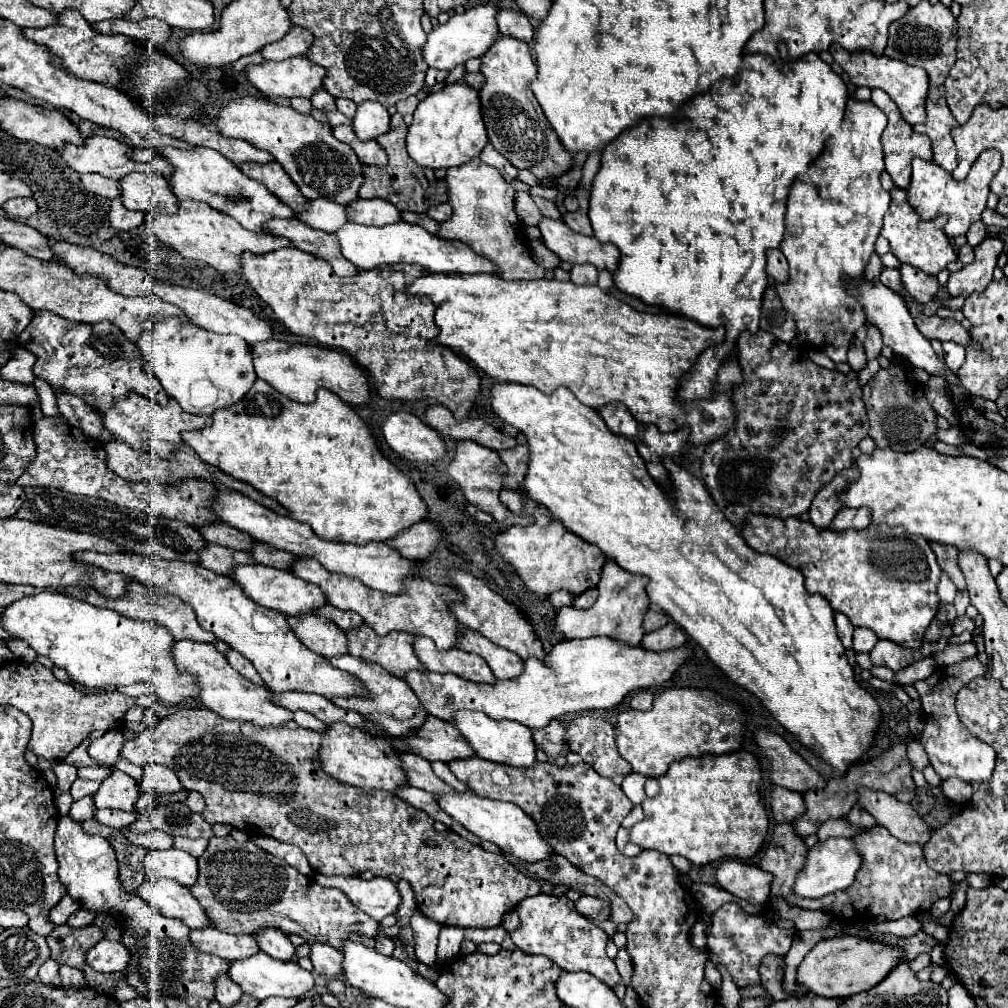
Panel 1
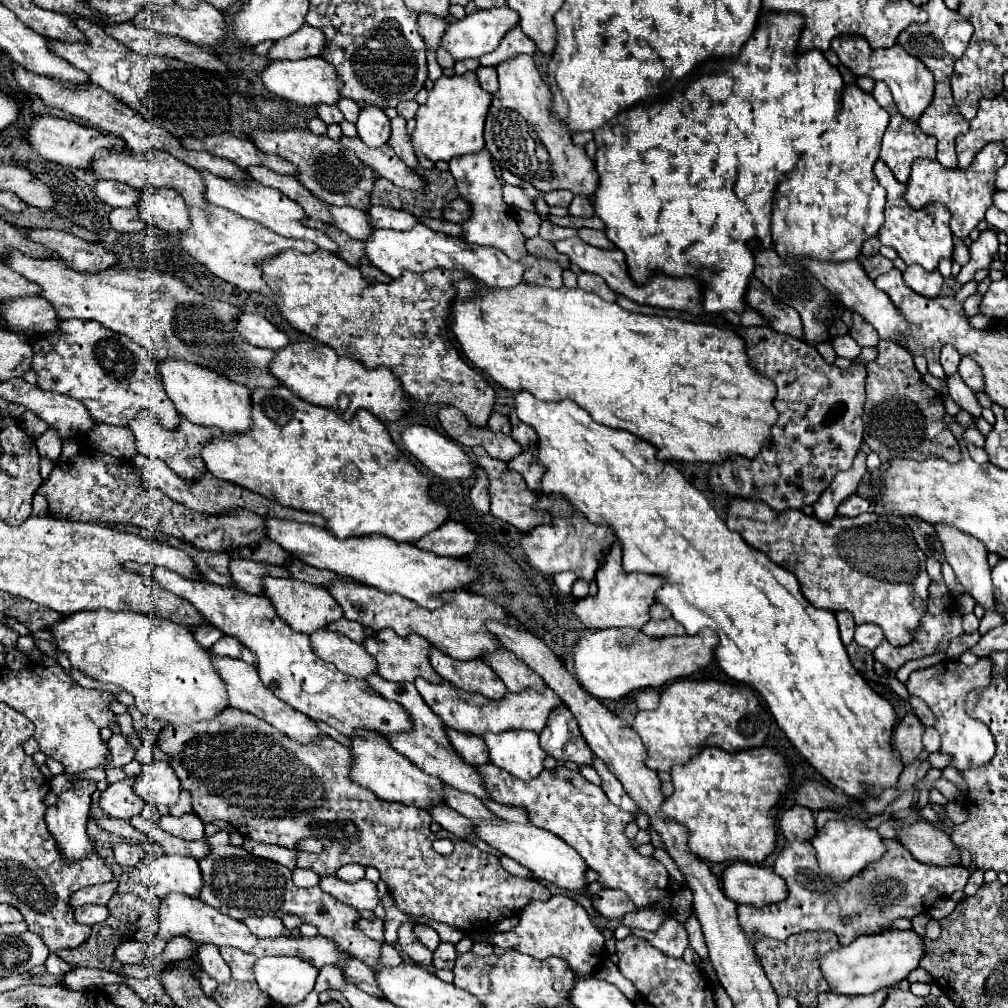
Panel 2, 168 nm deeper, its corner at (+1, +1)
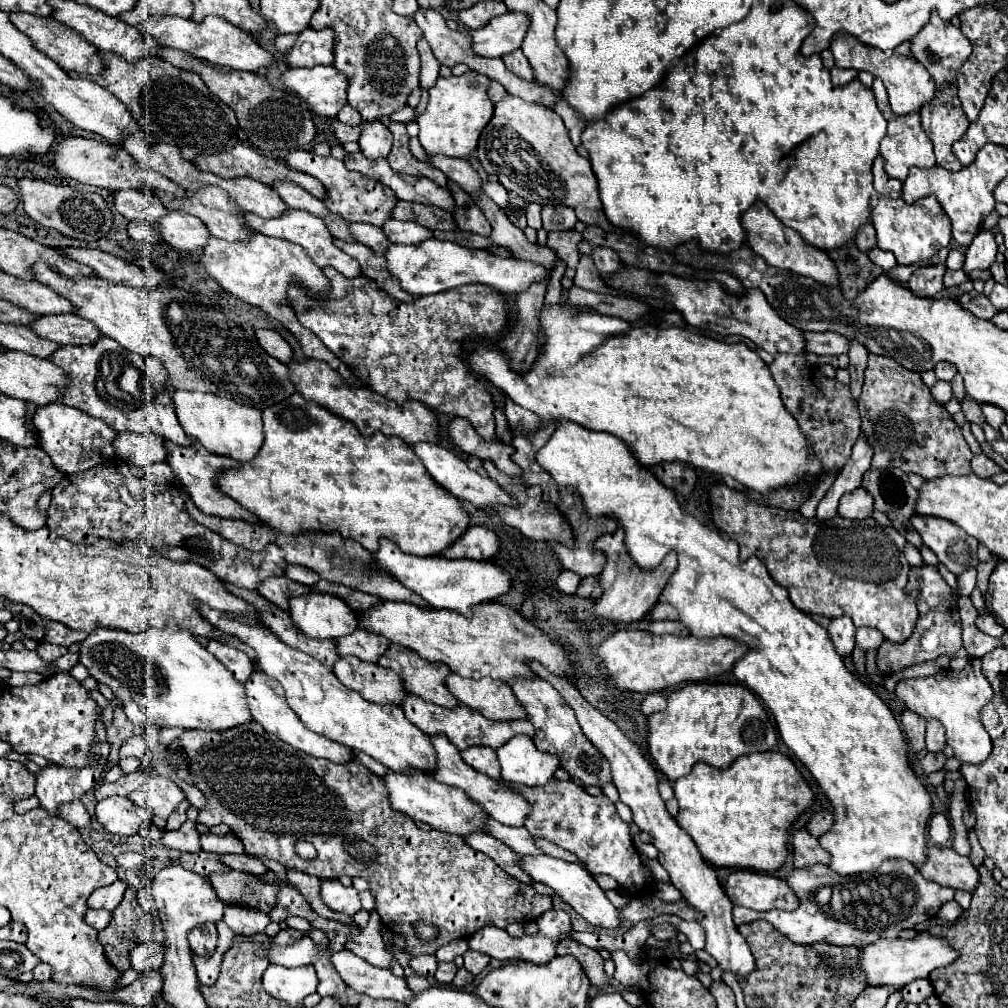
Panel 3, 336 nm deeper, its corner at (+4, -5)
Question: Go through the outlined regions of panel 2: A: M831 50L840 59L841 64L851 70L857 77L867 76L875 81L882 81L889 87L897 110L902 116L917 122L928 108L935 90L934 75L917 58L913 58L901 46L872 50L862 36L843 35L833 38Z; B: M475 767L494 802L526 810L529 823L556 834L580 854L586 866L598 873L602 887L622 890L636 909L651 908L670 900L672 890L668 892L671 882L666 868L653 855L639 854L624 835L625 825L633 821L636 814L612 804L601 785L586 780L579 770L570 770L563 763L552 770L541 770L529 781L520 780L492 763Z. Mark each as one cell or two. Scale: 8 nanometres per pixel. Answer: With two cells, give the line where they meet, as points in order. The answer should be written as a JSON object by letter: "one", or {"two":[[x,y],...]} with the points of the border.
{"A":"one","B":"one"}

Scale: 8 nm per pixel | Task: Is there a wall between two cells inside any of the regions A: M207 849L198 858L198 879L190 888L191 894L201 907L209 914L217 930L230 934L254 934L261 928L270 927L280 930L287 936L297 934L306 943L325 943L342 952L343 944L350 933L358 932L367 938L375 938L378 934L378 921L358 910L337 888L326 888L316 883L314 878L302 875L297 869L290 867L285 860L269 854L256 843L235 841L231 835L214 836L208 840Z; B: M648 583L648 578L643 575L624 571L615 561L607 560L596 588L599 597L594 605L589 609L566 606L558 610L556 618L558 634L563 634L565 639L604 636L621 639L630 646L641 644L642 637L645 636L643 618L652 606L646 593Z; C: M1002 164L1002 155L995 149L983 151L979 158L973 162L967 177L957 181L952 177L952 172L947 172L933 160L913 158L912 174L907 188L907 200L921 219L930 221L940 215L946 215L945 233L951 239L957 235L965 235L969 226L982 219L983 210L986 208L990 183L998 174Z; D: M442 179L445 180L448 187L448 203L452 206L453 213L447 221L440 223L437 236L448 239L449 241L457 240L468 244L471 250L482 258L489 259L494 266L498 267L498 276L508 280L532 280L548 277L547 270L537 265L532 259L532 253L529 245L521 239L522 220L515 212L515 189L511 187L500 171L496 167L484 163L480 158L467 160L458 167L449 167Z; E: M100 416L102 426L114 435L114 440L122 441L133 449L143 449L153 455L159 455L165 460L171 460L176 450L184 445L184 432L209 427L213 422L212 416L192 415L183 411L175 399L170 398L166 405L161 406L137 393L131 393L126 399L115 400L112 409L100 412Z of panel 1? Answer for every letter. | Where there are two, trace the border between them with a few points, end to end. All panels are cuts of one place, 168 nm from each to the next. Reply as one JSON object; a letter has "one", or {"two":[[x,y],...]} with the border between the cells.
{"A":"one","B":"one","C":"one","D":"one","E":"one"}

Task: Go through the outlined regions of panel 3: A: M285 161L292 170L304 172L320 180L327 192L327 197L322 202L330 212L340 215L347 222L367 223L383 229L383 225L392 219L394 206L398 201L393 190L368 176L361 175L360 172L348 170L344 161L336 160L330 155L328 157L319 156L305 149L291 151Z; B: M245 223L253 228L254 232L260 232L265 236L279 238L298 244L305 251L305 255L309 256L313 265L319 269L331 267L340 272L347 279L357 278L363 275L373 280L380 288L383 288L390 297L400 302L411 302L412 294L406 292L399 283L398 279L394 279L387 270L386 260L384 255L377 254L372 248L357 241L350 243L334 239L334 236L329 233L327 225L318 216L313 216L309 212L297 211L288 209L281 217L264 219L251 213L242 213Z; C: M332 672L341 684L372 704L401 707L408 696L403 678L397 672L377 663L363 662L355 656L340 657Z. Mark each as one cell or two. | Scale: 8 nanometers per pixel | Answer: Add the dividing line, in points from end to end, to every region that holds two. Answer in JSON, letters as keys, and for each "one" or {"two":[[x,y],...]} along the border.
{"A":"one","B":{"two":[[334,239],[333,242],[357,262],[361,274]]},"C":"one"}

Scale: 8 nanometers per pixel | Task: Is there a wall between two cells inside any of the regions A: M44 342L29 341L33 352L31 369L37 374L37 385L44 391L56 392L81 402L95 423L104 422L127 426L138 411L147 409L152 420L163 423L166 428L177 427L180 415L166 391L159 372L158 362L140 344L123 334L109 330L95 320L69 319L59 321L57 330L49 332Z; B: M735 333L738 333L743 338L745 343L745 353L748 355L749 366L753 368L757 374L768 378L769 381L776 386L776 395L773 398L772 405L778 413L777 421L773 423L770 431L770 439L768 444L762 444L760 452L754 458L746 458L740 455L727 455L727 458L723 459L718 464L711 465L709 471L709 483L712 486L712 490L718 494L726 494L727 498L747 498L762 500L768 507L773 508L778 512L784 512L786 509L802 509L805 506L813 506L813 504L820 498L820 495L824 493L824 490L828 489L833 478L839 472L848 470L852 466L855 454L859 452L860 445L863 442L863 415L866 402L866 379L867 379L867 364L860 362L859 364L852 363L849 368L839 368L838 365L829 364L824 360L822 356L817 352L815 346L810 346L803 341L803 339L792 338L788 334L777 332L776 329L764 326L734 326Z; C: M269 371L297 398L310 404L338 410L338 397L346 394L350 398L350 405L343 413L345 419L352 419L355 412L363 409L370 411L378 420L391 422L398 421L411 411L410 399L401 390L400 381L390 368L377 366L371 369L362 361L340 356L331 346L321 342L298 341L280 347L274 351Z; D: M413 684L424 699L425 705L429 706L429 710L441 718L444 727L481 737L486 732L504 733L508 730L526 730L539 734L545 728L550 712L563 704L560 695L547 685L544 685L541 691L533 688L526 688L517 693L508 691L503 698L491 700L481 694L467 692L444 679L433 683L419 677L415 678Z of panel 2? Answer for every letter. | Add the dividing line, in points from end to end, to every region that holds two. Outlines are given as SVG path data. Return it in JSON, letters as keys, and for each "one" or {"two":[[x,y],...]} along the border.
{"A":"one","B":"one","C":"one","D":"one"}

